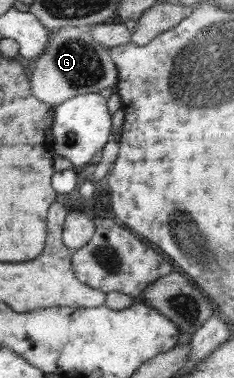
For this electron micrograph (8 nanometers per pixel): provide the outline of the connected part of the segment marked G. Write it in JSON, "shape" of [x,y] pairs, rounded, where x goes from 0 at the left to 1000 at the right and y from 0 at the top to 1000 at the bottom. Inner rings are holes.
{"shape":[[[308,69],[214,85],[205,116],[128,196],[137,251],[222,283],[333,251],[427,249],[436,235],[470,235],[504,214],[500,180],[470,153],[470,130],[415,114],[376,74]]]}

